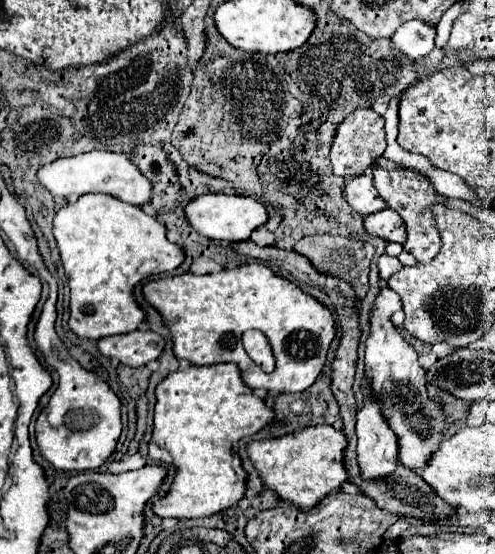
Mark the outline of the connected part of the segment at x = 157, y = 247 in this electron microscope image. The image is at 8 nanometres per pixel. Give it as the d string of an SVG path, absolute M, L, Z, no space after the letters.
M87 193L77 203L67 203L57 211L53 235L69 277L69 327L73 333L99 341L109 335L129 333L147 319L147 313L135 301L135 285L148 276L170 273L185 261L185 251L171 243L165 233L165 225L141 207L105 193Z

